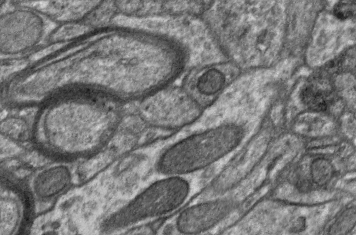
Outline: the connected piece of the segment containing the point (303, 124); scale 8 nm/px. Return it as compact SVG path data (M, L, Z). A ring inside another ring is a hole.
M325 111L300 113L289 129L305 139L338 136L338 122Z

